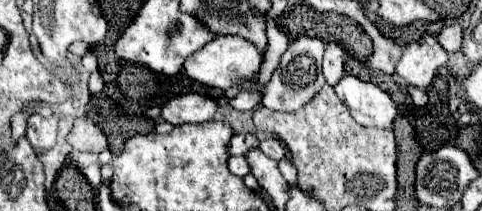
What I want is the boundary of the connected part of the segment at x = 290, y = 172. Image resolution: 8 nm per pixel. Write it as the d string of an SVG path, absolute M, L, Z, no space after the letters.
M282 159L282 161L278 161L278 167L280 167L280 173L284 175L284 179L286 179L290 185L298 185L298 171L296 171L296 167L292 165L292 161Z

